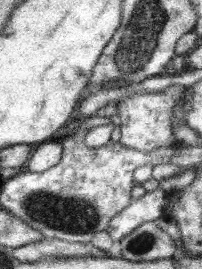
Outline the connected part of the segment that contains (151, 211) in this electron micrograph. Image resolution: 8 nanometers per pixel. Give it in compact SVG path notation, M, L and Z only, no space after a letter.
M163 189L149 191L143 197L134 199L132 204L115 216L107 231L113 241L119 241L141 223L165 217L165 207L168 203L167 193Z

